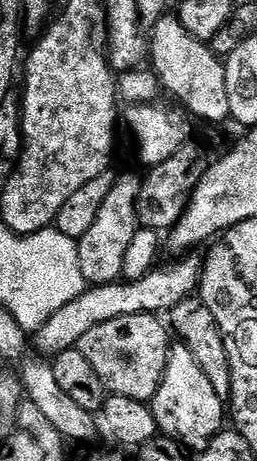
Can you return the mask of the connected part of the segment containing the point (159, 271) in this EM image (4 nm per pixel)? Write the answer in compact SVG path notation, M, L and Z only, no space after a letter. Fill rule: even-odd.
M185 254L166 268L154 267L145 277L137 281L115 284L95 284L86 292L79 294L75 302L63 306L63 310L51 318L35 334L35 348L42 357L52 358L68 348L76 348L77 343L87 334L87 330L111 322L111 318L123 318L131 314L168 314L179 302L190 299L198 291L201 283L202 257ZM38 348L38 349L37 349Z

